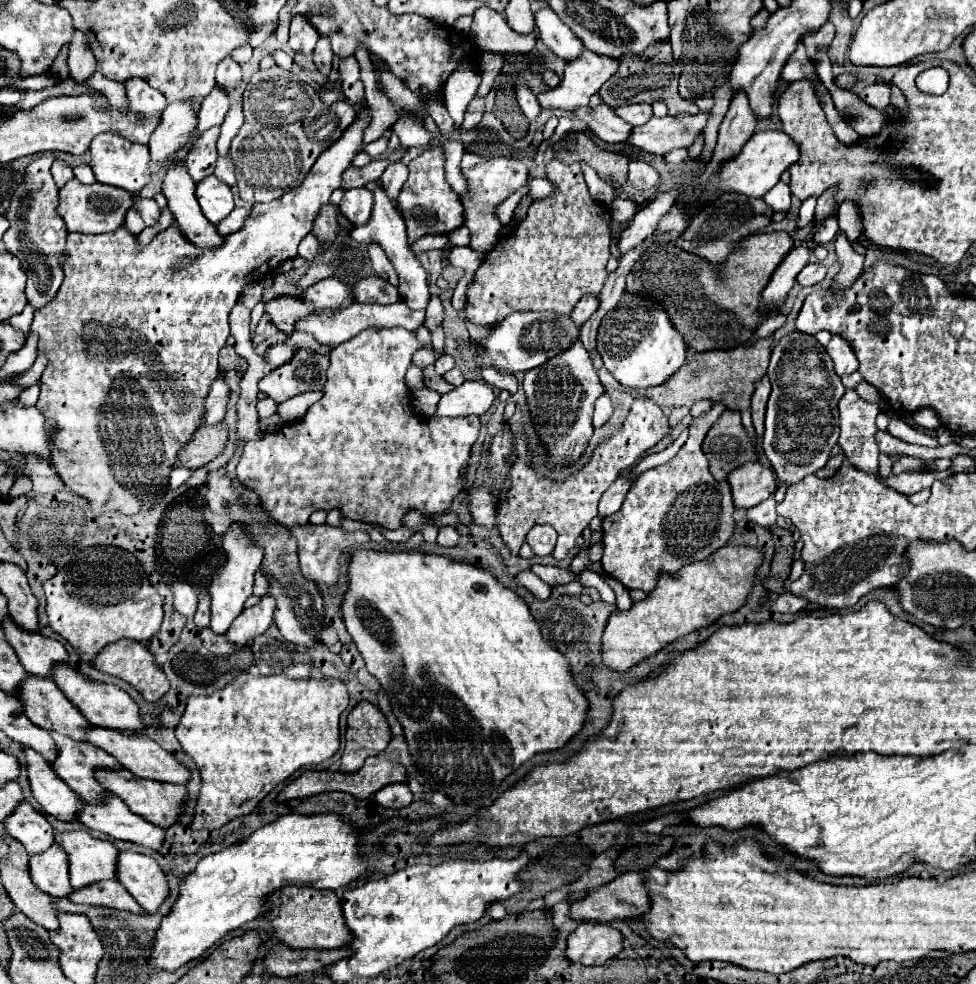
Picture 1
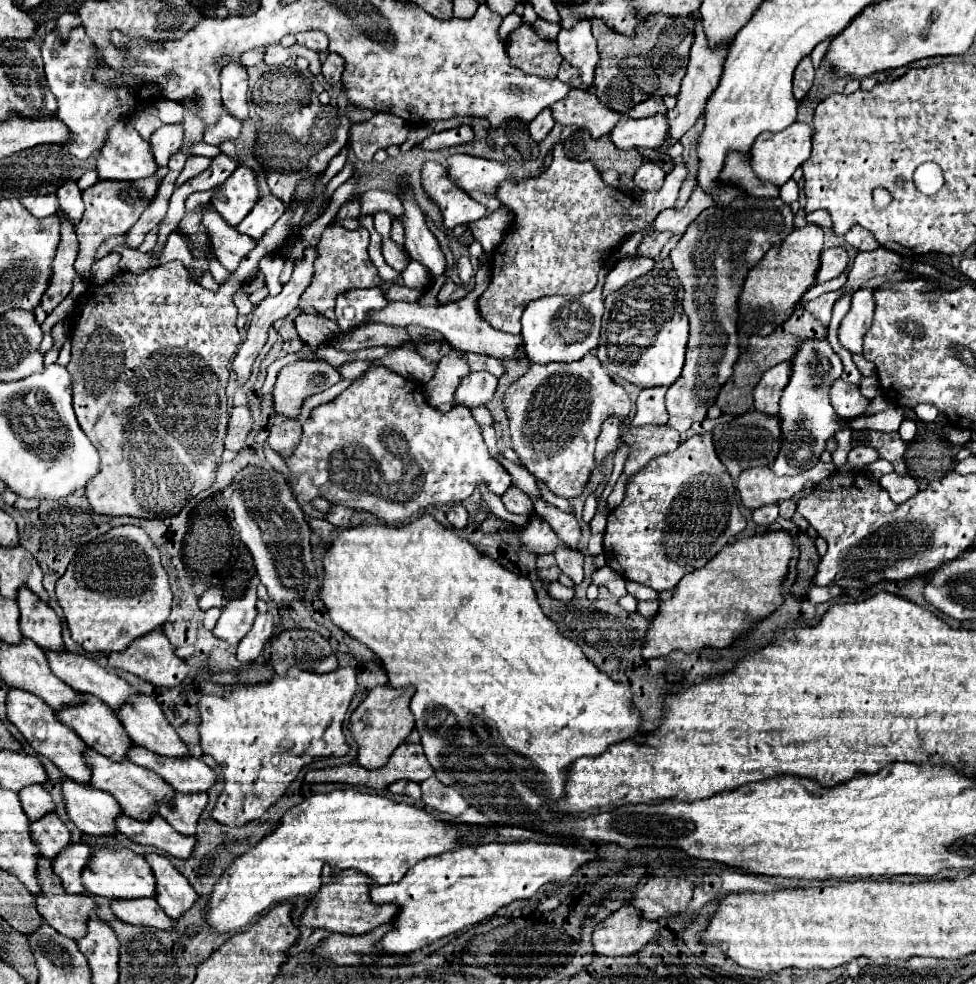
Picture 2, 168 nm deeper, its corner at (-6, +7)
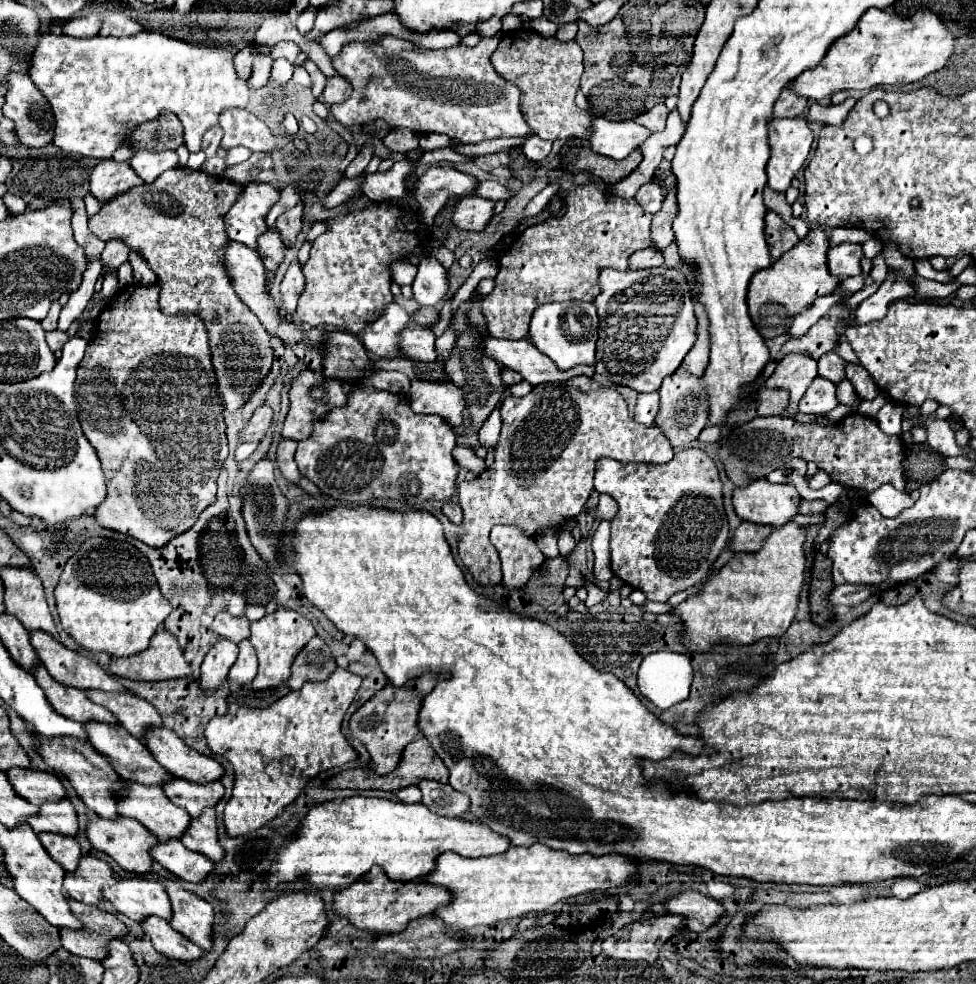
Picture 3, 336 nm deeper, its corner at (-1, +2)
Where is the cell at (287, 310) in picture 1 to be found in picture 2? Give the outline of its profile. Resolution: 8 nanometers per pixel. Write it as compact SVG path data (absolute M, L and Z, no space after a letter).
M298 313L294 319L294 325L296 325L300 339L306 345L310 345L312 349L316 349L320 343L324 343L332 333L340 331L336 321L330 321L328 317L314 315L314 313Z

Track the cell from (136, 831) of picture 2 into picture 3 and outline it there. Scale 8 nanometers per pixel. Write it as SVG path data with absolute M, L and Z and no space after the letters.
M169 840L151 850L153 860L157 860L165 870L185 882L203 882L213 870L213 862L197 852L187 850L179 840Z

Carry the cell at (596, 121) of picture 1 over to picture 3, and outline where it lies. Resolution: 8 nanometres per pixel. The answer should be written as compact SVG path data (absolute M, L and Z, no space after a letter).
M517 30L517 32L505 32L501 38L501 44L491 56L491 64L497 70L501 78L515 84L521 90L521 112L525 116L525 122L529 124L531 132L537 134L543 140L557 140L557 138L585 138L591 130L591 114L587 110L581 110L575 104L575 92L580 88L580 80L583 74L583 52L577 48L577 44L571 42L557 42L555 38L543 38L531 30Z

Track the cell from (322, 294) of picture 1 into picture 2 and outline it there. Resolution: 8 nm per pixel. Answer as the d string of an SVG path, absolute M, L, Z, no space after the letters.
M380 287L348 291L346 295L336 299L336 307L334 307L336 323L340 325L342 331L350 331L350 329L366 323L368 311L382 309L386 305L388 305L388 301L384 299L384 293Z

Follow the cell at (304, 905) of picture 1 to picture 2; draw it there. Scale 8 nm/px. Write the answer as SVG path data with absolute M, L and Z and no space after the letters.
M324 867L322 887L314 897L310 897L306 909L300 915L300 925L312 927L312 929L326 929L326 931L334 931L334 933L360 935L360 933L368 933L368 931L376 929L382 923L392 921L398 907L394 907L390 903L374 905L368 895L370 885L372 885L372 881L354 869L334 873L330 867Z

